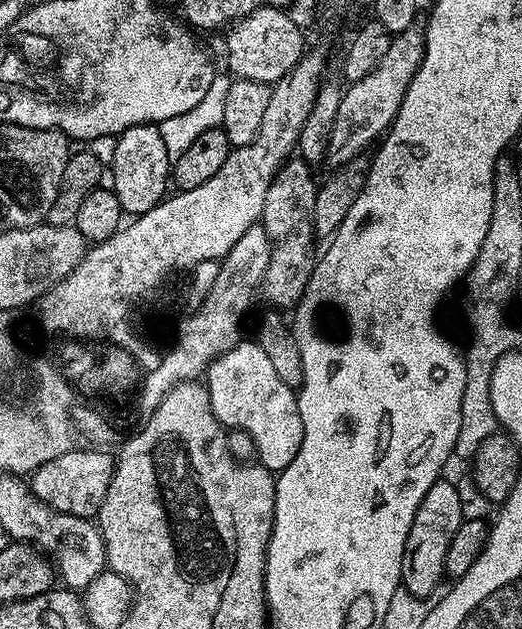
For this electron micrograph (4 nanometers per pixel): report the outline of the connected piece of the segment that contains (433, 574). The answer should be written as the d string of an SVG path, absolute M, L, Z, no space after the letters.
M442 477L435 485L431 485L431 489L427 489L427 497L423 497L415 513L415 521L411 521L411 533L407 533L401 587L420 599L429 599L432 591L440 585L441 579L446 578L447 549L450 548L451 537L455 537L455 529L459 529L462 520L457 483L448 483L447 479Z

